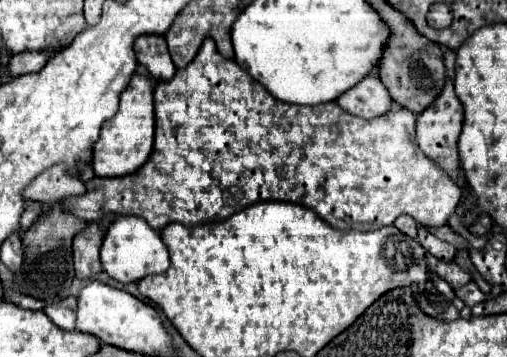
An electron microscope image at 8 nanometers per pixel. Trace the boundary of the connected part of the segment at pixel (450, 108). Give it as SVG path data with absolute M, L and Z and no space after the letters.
M446 78L446 84L444 84L442 92L438 94L438 98L434 100L434 104L430 104L430 108L426 108L422 114L418 114L418 122L416 122L418 146L426 152L426 156L436 160L450 176L454 176L454 180L460 186L464 186L464 180L460 180L460 176L458 176L458 148L456 148L456 142L458 142L458 136L460 136L462 118L464 118L464 110L462 110L460 100L454 94L452 78Z

